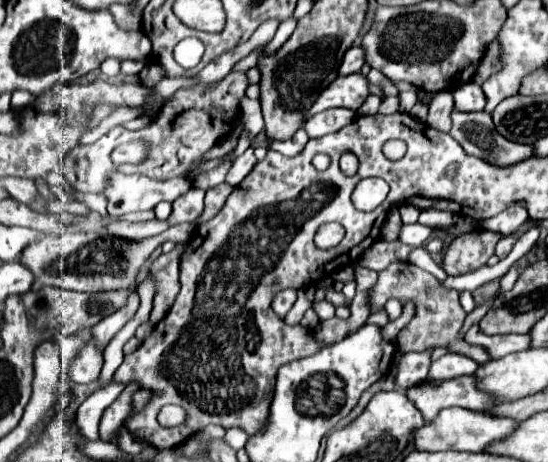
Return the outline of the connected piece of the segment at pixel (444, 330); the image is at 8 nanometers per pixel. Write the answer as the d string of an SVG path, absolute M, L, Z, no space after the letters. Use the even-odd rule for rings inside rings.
M394 263L388 269L380 271L380 285L374 287L372 291L372 311L378 311L378 299L390 299L396 297L400 301L412 299L416 303L416 315L414 319L398 333L396 337L396 347L400 353L408 351L426 351L426 349L436 349L436 347L446 347L450 353L462 353L476 363L486 363L490 361L490 355L486 349L480 349L476 345L466 345L466 341L460 335L460 329L466 317L466 312L462 309L458 301L458 291L444 289L436 277L430 273L410 265L410 263Z

